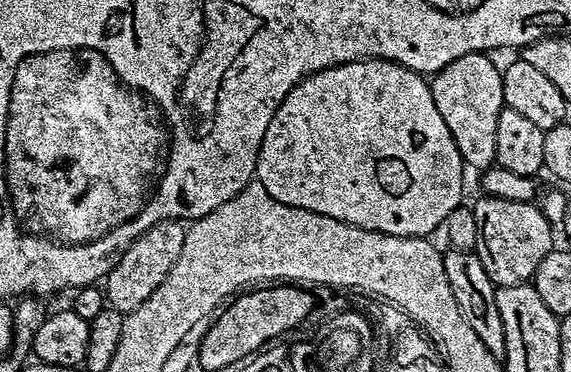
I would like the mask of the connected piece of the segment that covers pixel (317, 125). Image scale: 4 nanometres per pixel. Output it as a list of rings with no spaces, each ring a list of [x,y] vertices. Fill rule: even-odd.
[[[351,61],[345,65],[335,65],[312,73],[304,80],[298,82],[282,99],[282,103],[274,111],[270,119],[270,127],[266,127],[266,135],[262,135],[262,147],[258,151],[256,160],[255,180],[270,191],[278,203],[286,203],[290,207],[298,207],[306,211],[314,211],[318,215],[326,215],[330,219],[338,219],[342,223],[350,223],[354,227],[369,229],[375,233],[385,233],[395,237],[423,237],[427,238],[441,228],[450,215],[465,200],[464,198],[464,173],[466,166],[460,158],[458,147],[454,143],[454,135],[450,135],[450,127],[442,120],[438,106],[434,104],[431,84],[421,74],[413,69],[402,67],[393,61]]]

